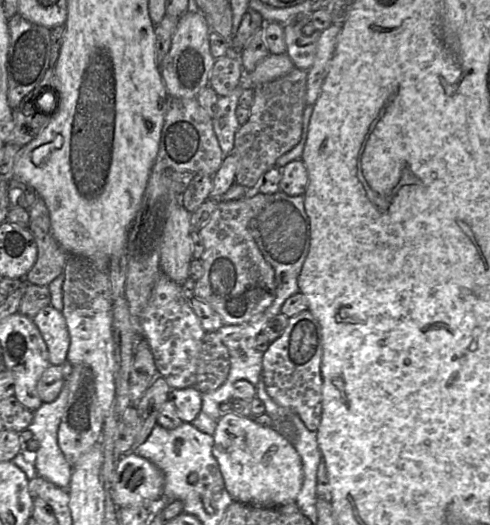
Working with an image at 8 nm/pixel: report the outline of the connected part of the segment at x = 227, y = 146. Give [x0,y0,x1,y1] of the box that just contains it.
[212,73,246,157]

